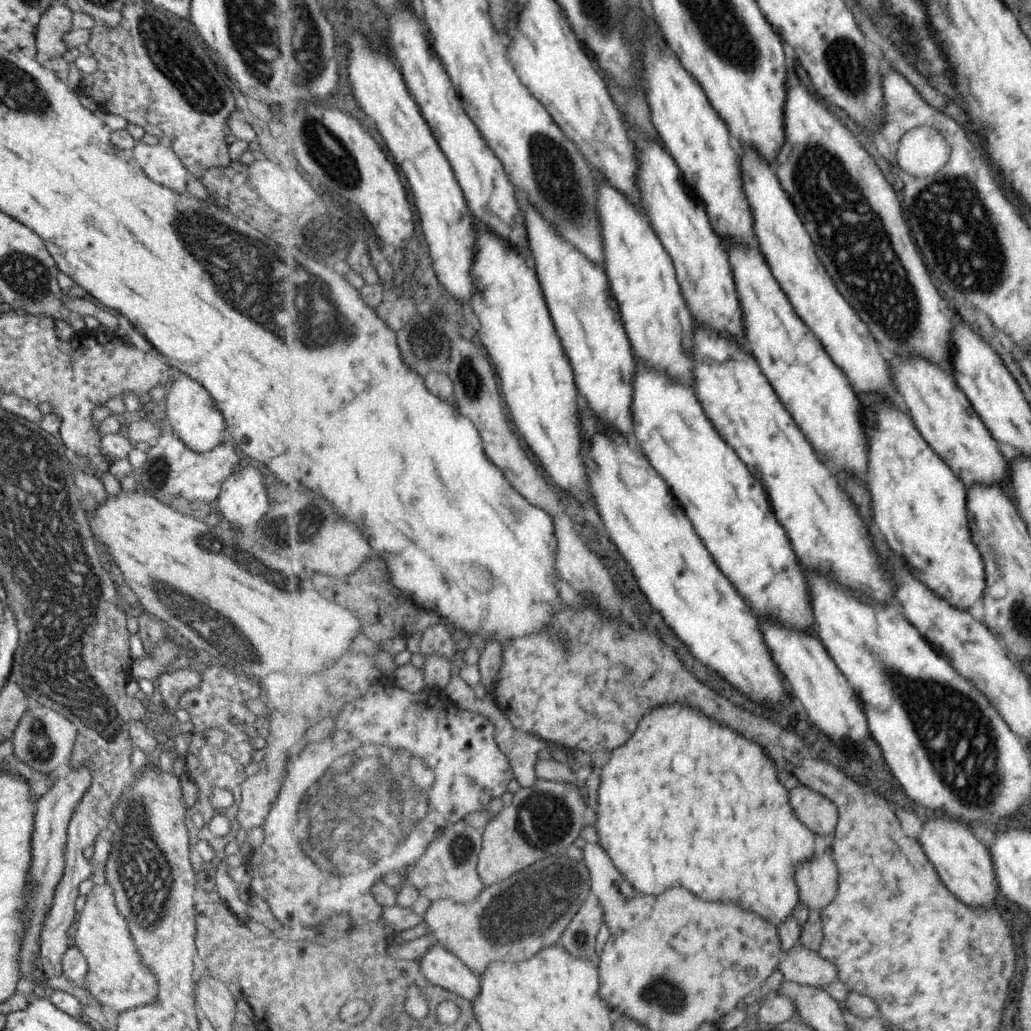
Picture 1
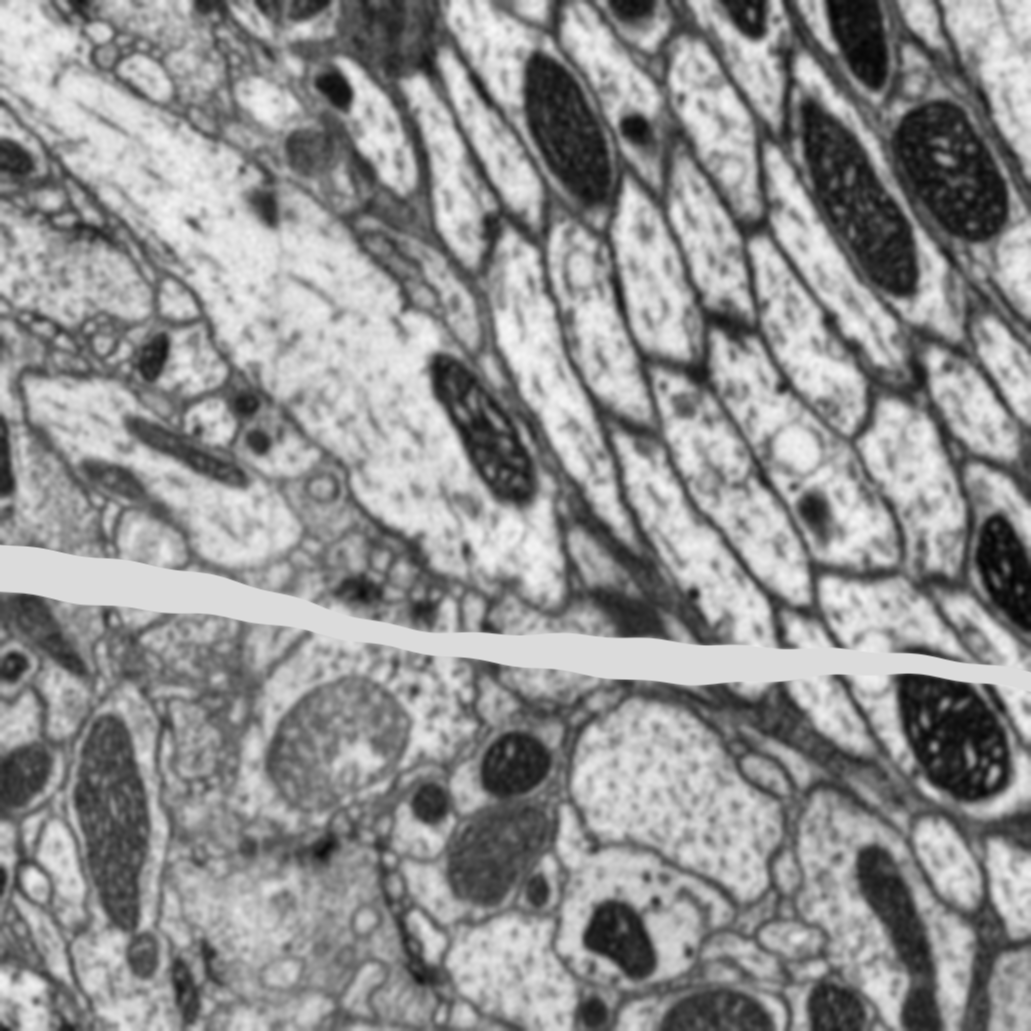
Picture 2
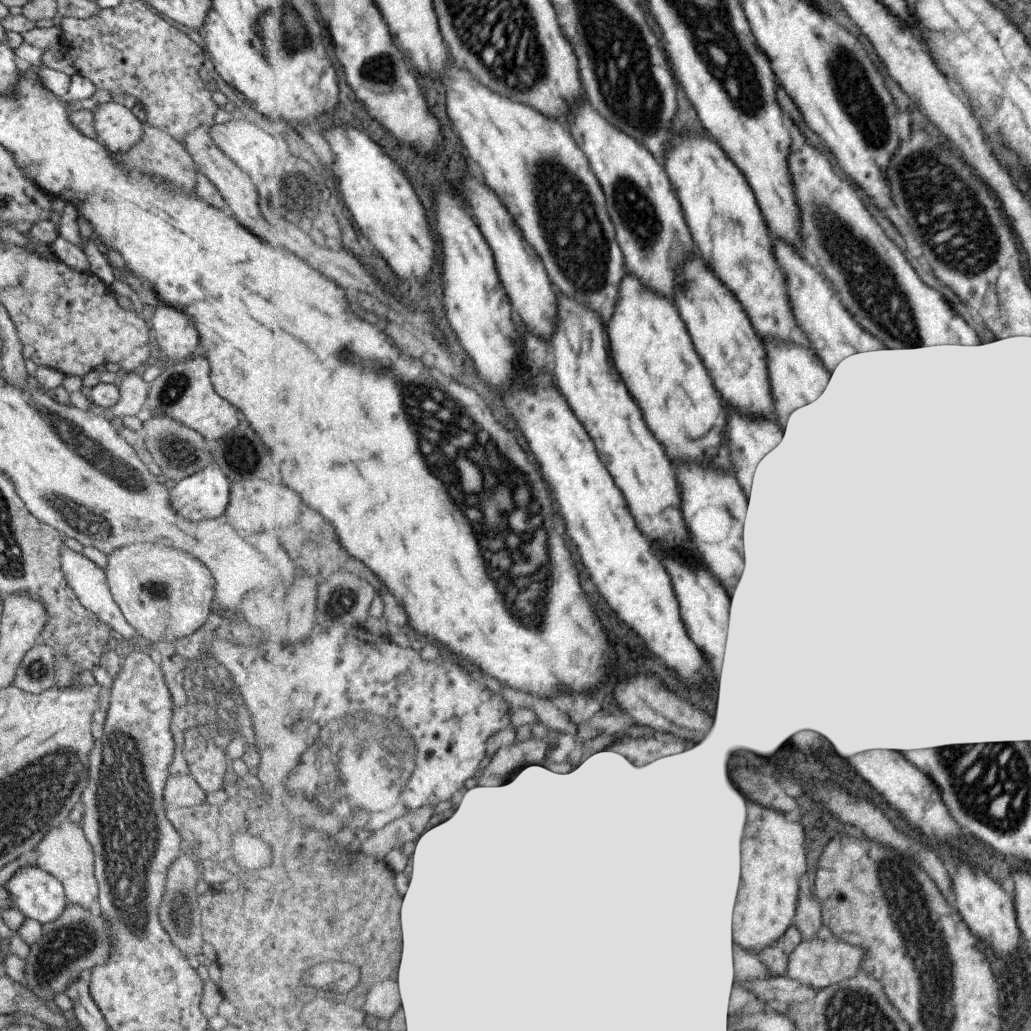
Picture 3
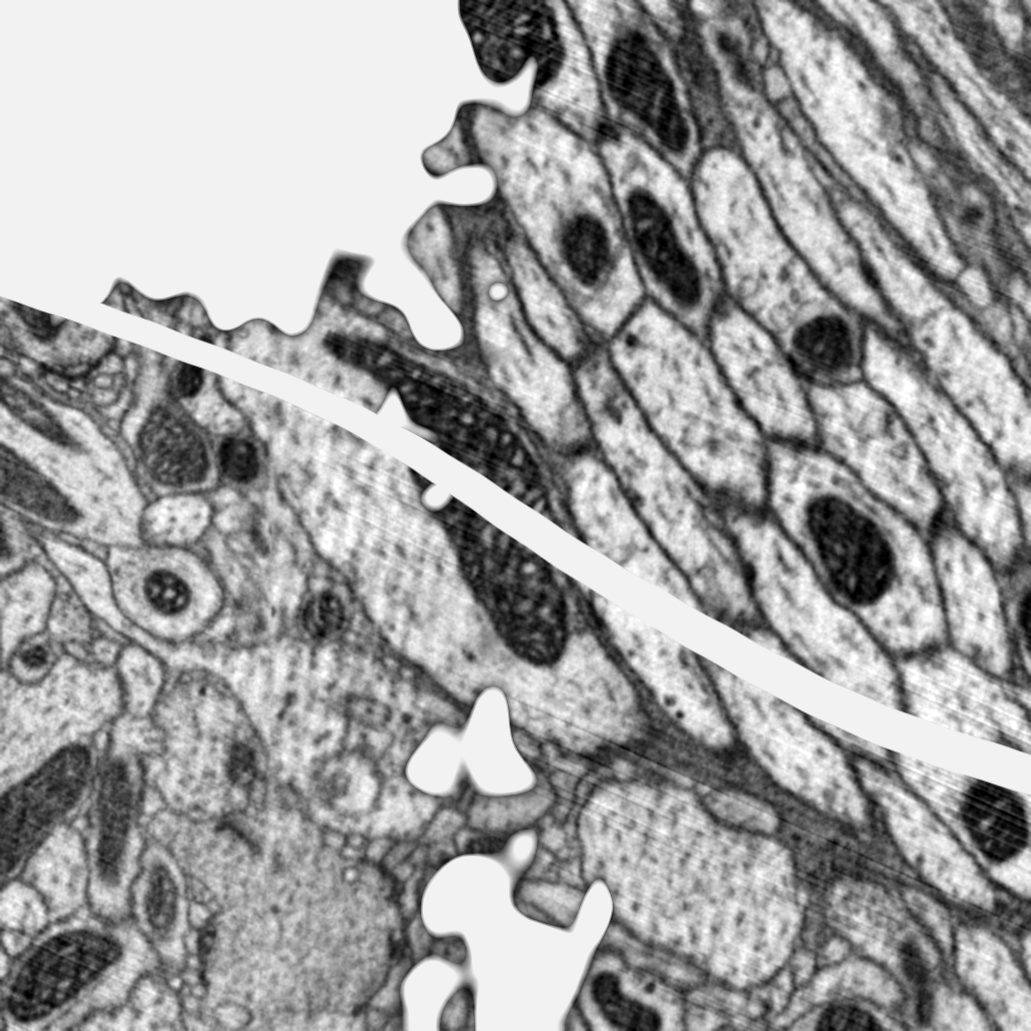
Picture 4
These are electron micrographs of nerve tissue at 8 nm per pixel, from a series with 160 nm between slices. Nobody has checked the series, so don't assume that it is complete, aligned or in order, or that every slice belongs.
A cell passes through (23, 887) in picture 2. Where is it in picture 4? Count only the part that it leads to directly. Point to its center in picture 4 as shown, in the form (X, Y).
(18, 907)

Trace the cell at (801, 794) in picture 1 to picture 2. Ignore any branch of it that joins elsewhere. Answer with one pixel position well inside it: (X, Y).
(770, 774)

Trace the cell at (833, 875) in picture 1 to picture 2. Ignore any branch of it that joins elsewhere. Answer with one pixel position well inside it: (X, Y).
(787, 876)

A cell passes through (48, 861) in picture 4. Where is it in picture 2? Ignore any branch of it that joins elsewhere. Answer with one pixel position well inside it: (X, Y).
(57, 854)

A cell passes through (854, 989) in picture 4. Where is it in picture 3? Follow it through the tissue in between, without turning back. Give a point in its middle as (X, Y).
(822, 963)

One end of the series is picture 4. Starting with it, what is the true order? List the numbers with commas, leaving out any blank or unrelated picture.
4, 3, 2, 1

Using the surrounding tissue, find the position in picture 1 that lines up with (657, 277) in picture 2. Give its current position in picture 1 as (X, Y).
(668, 351)

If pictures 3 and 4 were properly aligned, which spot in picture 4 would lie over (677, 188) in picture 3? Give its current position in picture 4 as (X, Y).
(686, 170)

